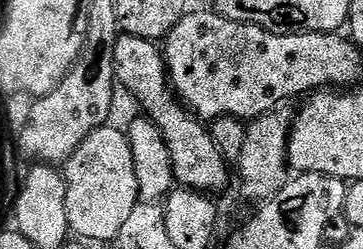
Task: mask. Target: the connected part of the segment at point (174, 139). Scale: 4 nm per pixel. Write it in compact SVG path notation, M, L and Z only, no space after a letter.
M120 33L114 47L114 72L116 83L141 103L144 115L158 126L169 146L176 183L208 194L221 191L229 182L229 162L217 148L210 129L175 95L162 49L154 41Z

